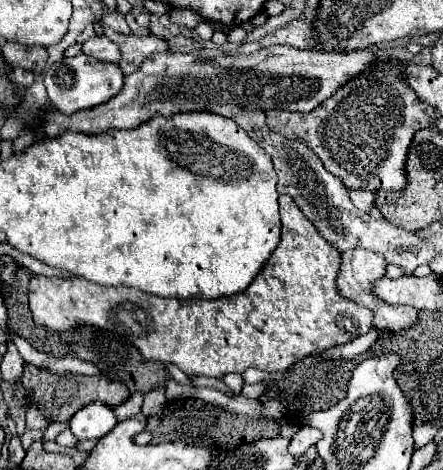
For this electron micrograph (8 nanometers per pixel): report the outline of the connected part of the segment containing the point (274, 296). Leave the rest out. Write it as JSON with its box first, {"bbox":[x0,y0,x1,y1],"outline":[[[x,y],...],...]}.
{"bbox":[30,195,373,377],"outline":[[[280,195],[282,215],[282,239],[278,249],[272,253],[266,267],[258,273],[252,285],[236,295],[224,299],[162,299],[148,293],[138,293],[130,287],[104,287],[86,281],[84,277],[32,277],[30,283],[30,309],[34,321],[44,327],[68,331],[80,323],[88,323],[100,329],[116,331],[130,339],[146,359],[160,363],[174,363],[186,375],[224,377],[228,373],[242,373],[248,367],[260,371],[286,371],[306,355],[320,353],[328,347],[348,343],[358,335],[364,335],[373,328],[373,312],[346,299],[336,289],[336,275],[340,271],[340,251],[328,243],[318,229],[304,217],[290,195]]]}

